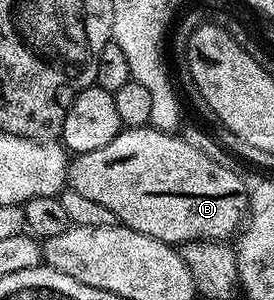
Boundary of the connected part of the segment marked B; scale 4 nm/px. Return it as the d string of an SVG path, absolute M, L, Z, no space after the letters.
M149 125L128 127L112 137L104 149L92 149L92 153L74 155L68 163L68 187L116 213L121 226L159 239L162 243L222 243L233 240L247 218L248 183L246 187L245 181L236 172L229 171L214 158L213 154L205 155L200 153L200 149L192 149L185 137L169 131L158 131Z

